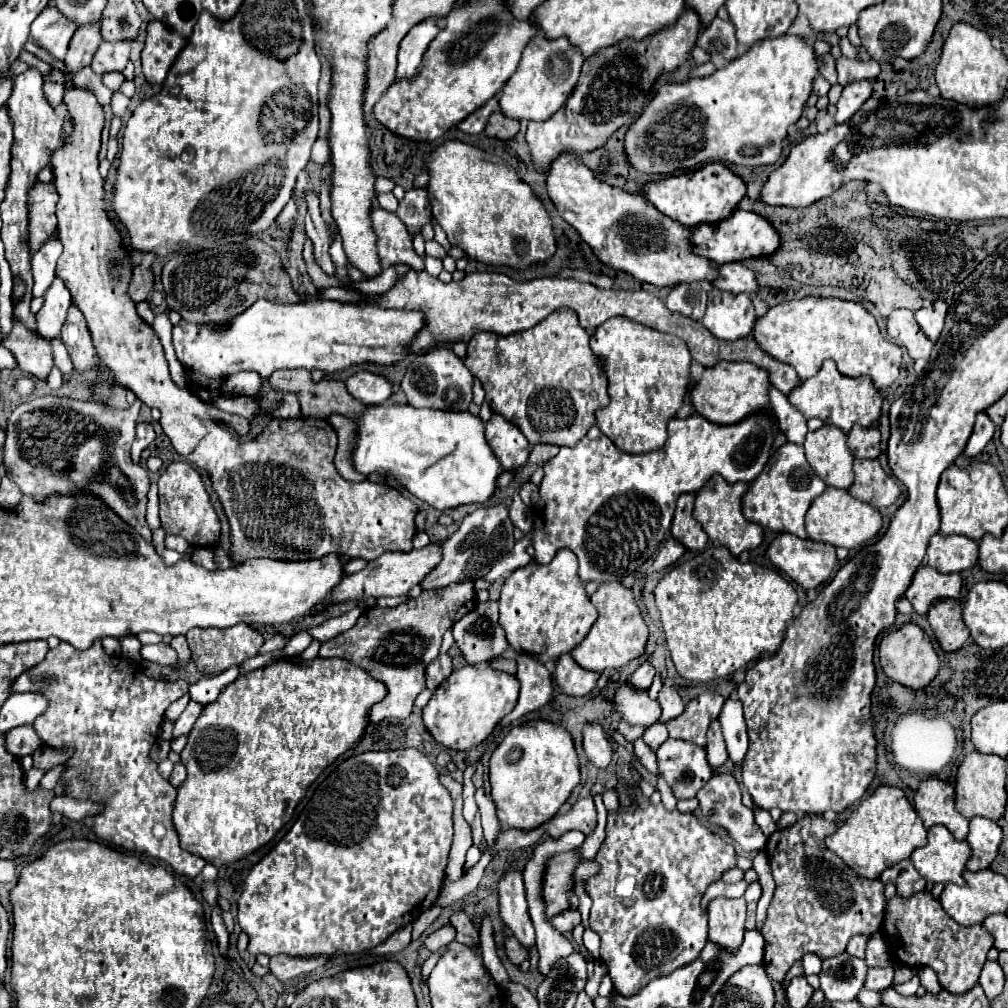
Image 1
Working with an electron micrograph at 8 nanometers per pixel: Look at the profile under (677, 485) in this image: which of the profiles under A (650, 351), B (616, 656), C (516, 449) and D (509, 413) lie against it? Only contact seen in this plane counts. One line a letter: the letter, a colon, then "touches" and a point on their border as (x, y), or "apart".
A: touches (643, 452)
B: touches (609, 581)
C: apart
D: touches (575, 444)

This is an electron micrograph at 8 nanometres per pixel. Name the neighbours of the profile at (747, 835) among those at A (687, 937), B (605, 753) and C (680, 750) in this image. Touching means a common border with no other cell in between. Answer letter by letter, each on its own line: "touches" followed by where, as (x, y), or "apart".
A: touches (700, 819)
B: apart
C: touches (703, 785)

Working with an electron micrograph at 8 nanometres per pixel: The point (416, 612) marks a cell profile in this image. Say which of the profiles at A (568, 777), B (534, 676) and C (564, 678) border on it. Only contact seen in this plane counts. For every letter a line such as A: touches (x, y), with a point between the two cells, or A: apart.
A: apart
B: apart
C: apart

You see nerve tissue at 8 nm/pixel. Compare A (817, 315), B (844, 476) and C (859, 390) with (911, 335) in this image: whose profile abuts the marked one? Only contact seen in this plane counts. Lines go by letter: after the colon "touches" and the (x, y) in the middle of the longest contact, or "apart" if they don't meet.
A: touches (895, 342)
B: apart
C: apart

